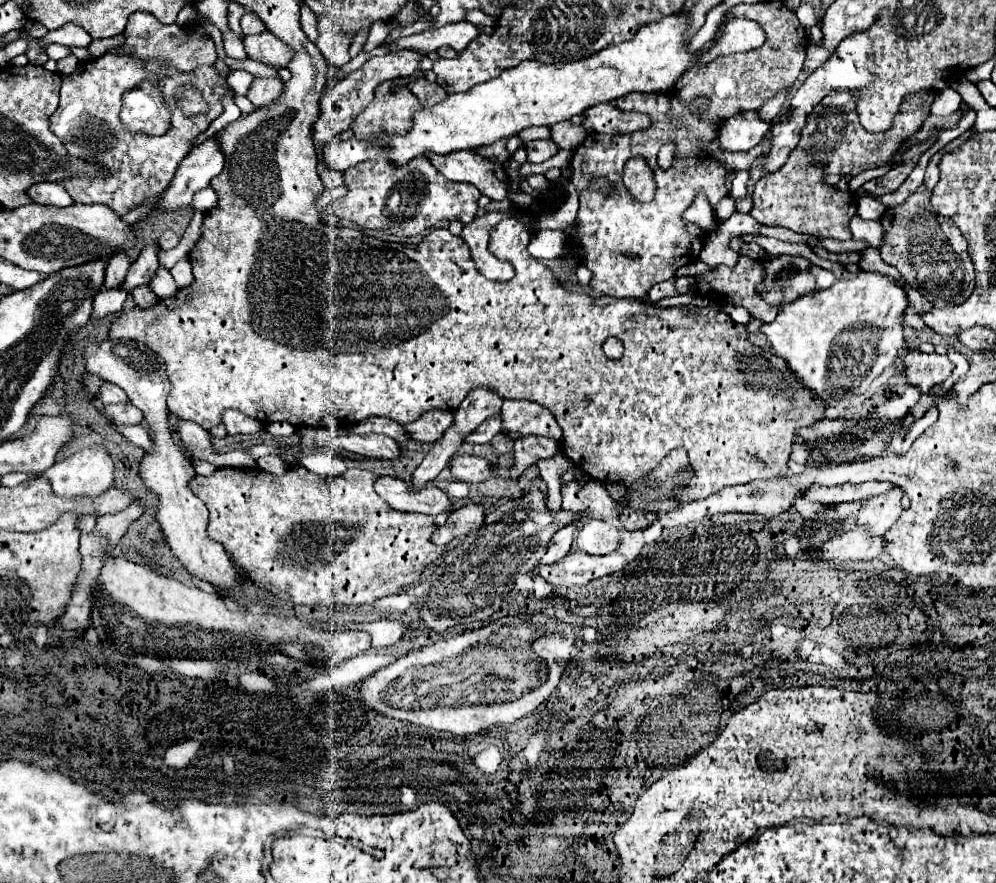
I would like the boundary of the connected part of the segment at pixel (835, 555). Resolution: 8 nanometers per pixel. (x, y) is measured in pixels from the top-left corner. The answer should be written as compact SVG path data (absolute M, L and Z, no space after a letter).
M860 527L832 537L820 545L820 551L814 559L822 557L830 563L832 569L846 569L854 561L870 561L884 551L884 539L868 539Z

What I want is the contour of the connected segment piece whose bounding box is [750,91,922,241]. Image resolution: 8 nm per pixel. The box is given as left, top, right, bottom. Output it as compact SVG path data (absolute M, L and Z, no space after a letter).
M832 91L808 115L798 149L792 151L786 167L766 175L756 185L752 195L754 209L750 215L762 225L784 227L812 237L832 237L840 241L852 239L848 223L856 215L854 197L851 193L841 192L835 186L828 185L824 177L834 173L858 175L860 171L886 165L890 155L902 143L902 139L896 135L912 135L920 129L920 125L922 123L894 123L890 131L868 133L858 123L856 93Z

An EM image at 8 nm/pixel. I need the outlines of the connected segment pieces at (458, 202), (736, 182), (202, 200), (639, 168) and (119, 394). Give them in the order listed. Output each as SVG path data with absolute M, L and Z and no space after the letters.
M384 159L358 163L344 173L344 185L348 187L348 193L328 207L334 217L352 221L362 229L390 231L398 237L420 235L442 219L458 219L468 225L476 217L480 199L480 191L474 185L446 179L430 161L424 159L414 159L408 167L392 167L392 163L384 163Z
M738 171L732 181L730 195L735 199L743 199L746 195L746 181L749 178L747 171Z
M206 187L204 191L198 191L196 193L196 199L192 203L192 209L198 209L198 211L206 213L212 207L216 207L216 193L214 193L214 189L212 187Z
M630 159L626 163L624 173L622 173L622 181L634 201L646 203L652 199L656 185L652 179L652 171L648 171L648 167L644 167L642 159Z
M104 383L100 387L100 395L98 401L102 405L110 405L110 403L128 403L128 397L124 395L124 391L120 391L120 387L112 385L112 383Z

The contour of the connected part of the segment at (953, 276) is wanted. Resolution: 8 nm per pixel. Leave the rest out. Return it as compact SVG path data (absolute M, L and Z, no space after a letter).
M966 131L962 137L954 139L950 145L946 145L942 151L938 151L926 169L924 183L912 193L900 207L886 209L884 217L880 219L884 227L884 247L880 249L882 259L888 265L894 265L906 279L912 283L914 289L918 289L932 307L952 307L964 303L970 293L974 291L974 269L968 255L968 243L956 231L956 225L948 217L940 217L934 213L930 205L930 193L934 185L938 183L938 161L944 151L952 151L960 147L964 141L972 137L970 131Z

